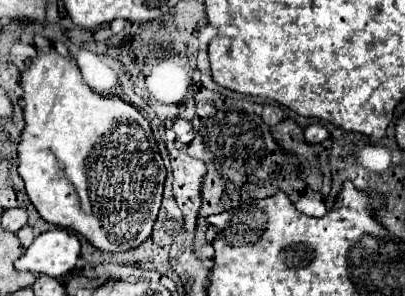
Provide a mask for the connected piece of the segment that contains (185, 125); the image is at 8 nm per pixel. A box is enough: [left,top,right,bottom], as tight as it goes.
[173,120,193,144]

